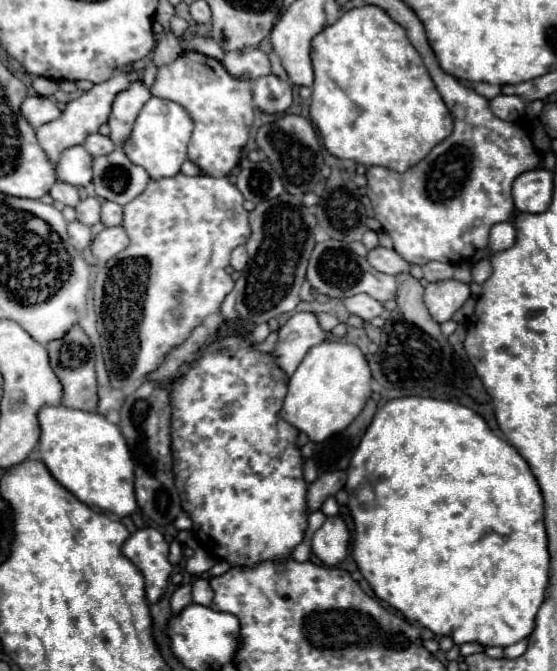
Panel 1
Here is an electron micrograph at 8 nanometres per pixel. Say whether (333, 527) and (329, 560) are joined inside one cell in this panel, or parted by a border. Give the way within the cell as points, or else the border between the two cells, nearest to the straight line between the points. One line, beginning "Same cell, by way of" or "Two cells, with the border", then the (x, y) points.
Same cell, by way of (335, 544)

